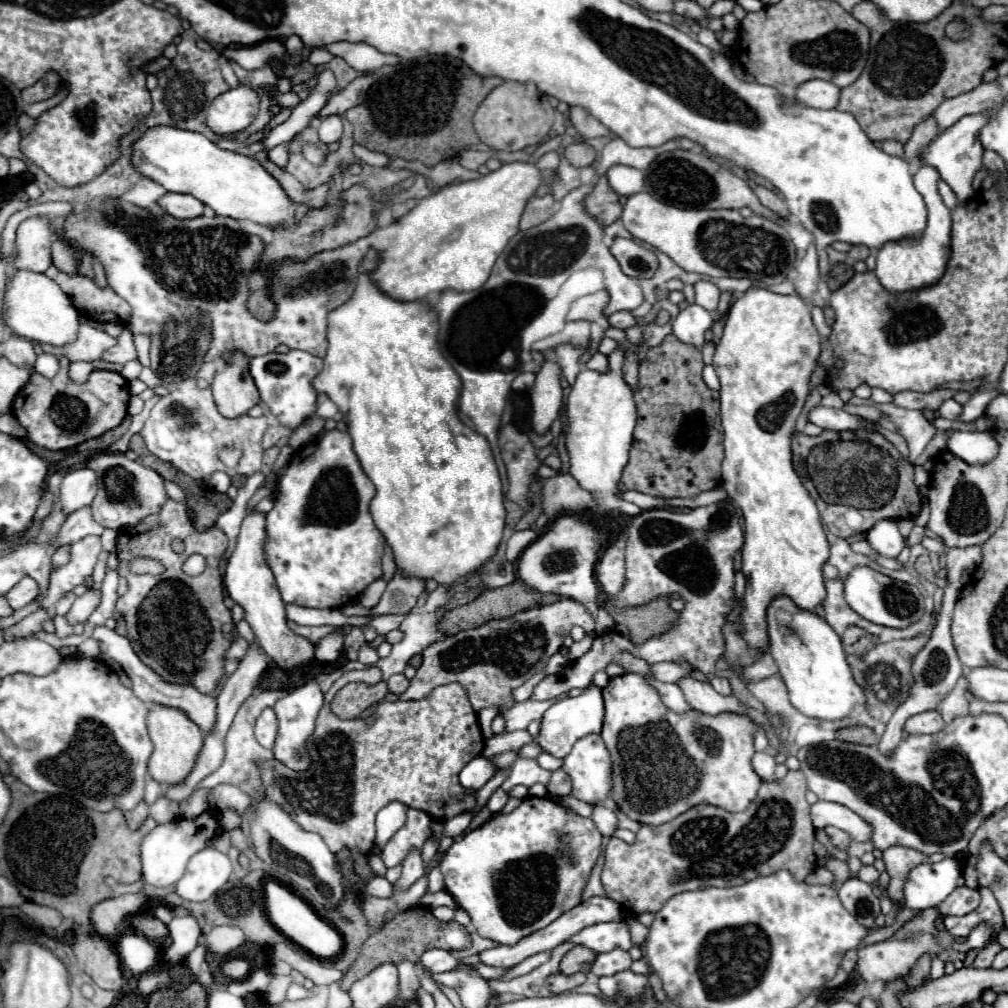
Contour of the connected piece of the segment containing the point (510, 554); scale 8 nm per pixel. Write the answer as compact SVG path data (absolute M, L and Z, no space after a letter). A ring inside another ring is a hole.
M527 529L527 531L515 531L507 541L507 559L517 561L519 555L527 545L531 545L537 537L541 537L543 529Z

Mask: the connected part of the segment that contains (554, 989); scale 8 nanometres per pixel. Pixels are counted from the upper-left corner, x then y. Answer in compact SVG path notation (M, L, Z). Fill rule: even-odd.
M555 973L547 979L547 987L553 995L559 995L559 993L569 993L573 991L575 987L583 985L585 983L585 973L575 973L575 975L561 975L561 973Z

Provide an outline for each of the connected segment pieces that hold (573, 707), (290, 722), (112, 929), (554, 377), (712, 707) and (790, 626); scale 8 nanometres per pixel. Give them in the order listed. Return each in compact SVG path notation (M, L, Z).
M599 687L587 689L579 697L565 697L555 701L543 715L541 721L541 731L537 735L537 743L541 745L543 751L563 759L567 753L573 749L573 743L589 733L601 733L603 727L603 695Z
M309 681L301 687L293 689L291 693L287 693L283 699L279 699L275 703L273 709L275 709L277 719L279 719L279 735L277 735L277 741L275 741L275 747L273 747L275 759L279 759L281 763L285 763L287 767L291 767L295 771L305 771L311 765L305 741L313 733L315 719L317 719L321 705L323 705L323 691L319 689L317 681Z
M133 893L133 895L121 895L97 903L91 911L91 921L95 925L95 931L103 937L117 935L119 923L127 915L135 915L145 901L147 897L143 893Z
M545 359L531 393L531 427L533 431L543 437L551 423L559 417L563 407L563 387L561 387L563 371L555 359Z
M683 677L677 683L687 699L687 703L695 709L701 711L705 715L719 715L719 713L739 713L739 715L747 715L747 707L733 695L723 697L719 693L715 693L715 689L707 683L707 681L697 681L691 677Z
M777 597L767 609L769 653L783 677L791 703L807 717L839 721L851 715L855 705L865 705L865 691L853 679L839 635L815 613L803 611L787 597Z

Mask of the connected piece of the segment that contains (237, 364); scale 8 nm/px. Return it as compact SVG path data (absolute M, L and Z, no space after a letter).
M235 353L227 363L227 369L213 379L213 397L219 413L227 419L247 415L251 407L259 403L259 391L247 369L249 357Z

